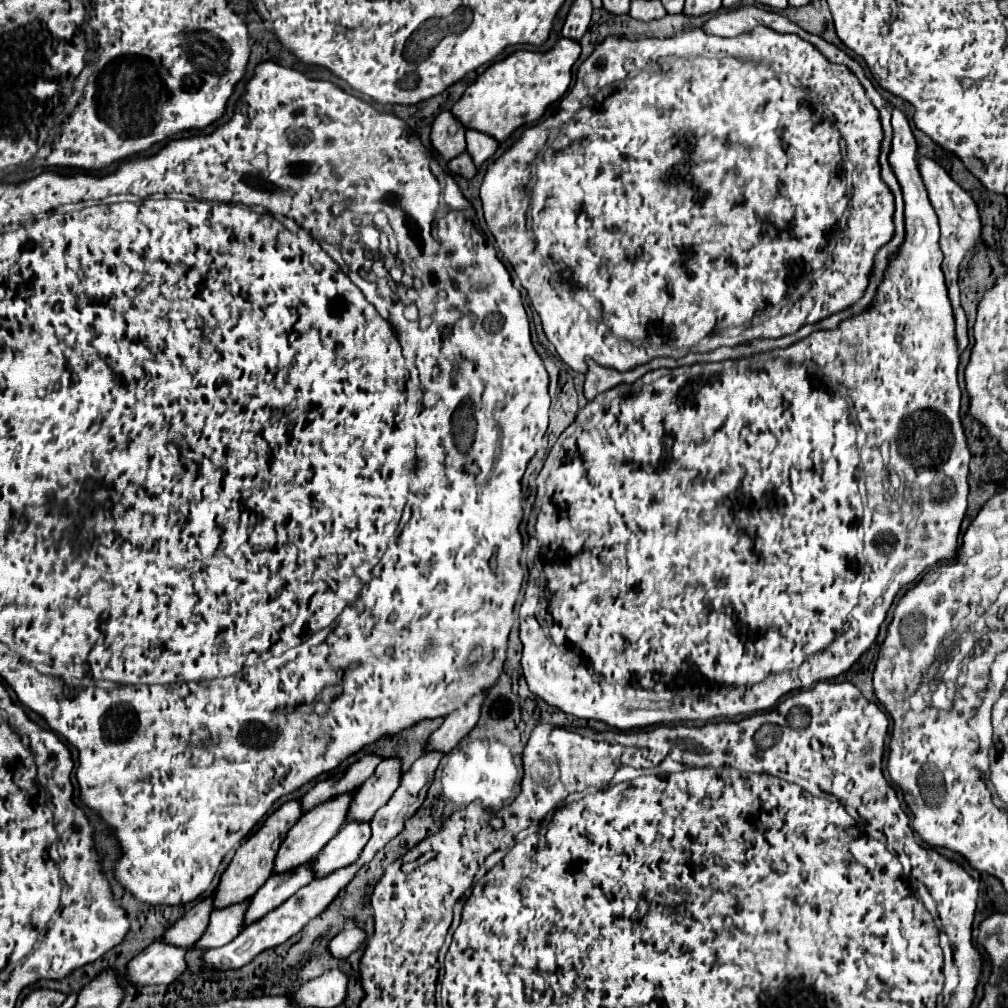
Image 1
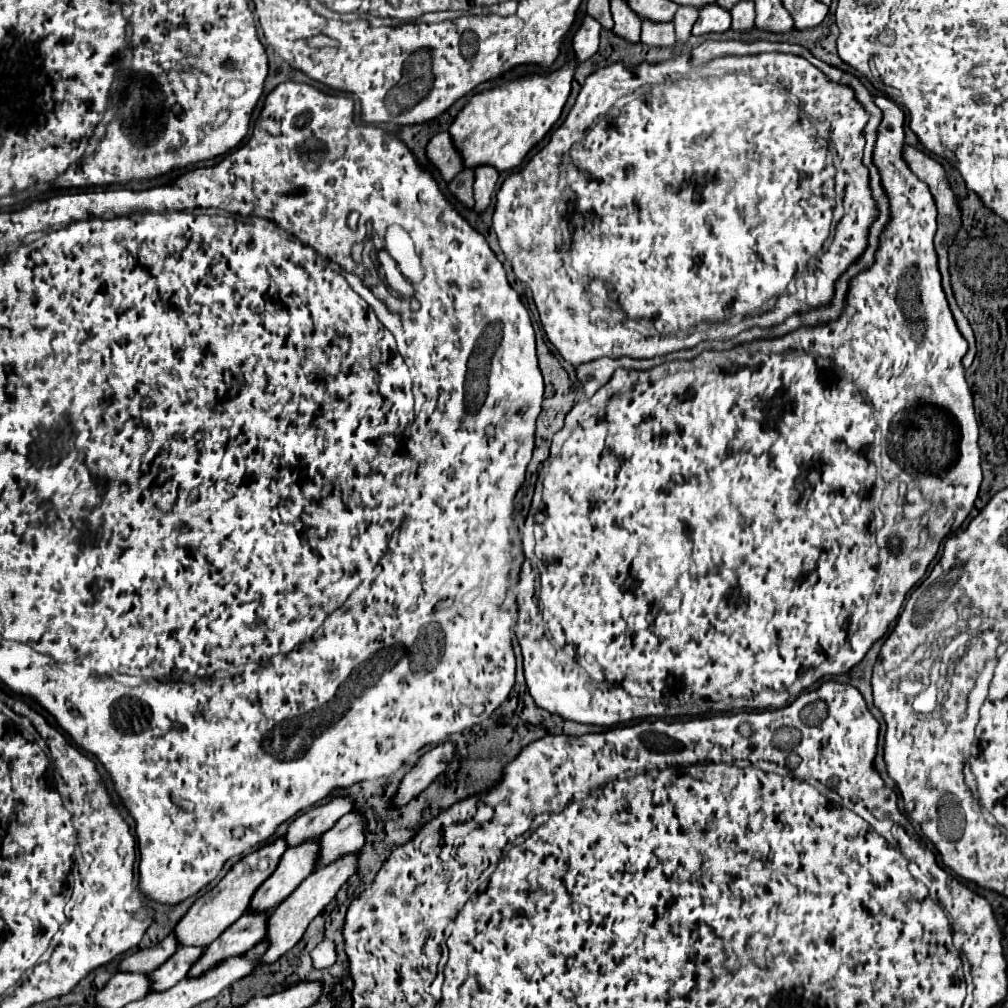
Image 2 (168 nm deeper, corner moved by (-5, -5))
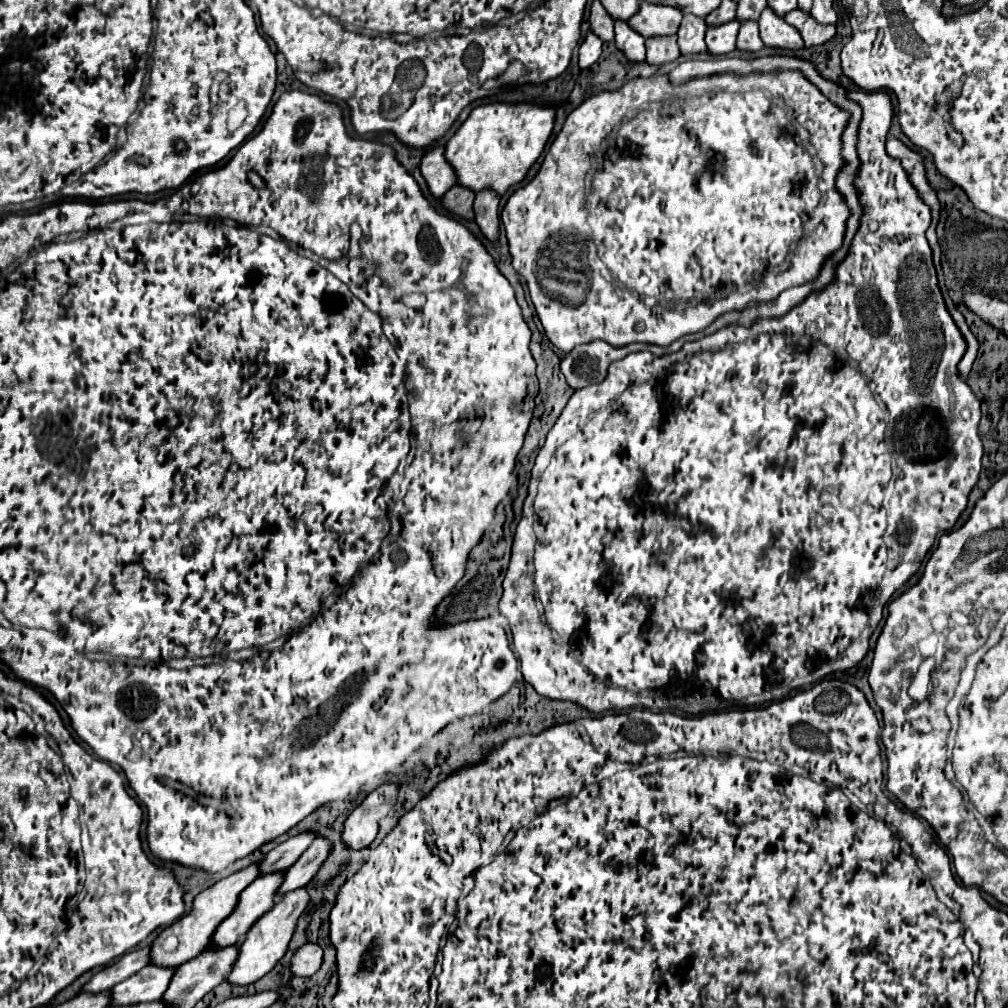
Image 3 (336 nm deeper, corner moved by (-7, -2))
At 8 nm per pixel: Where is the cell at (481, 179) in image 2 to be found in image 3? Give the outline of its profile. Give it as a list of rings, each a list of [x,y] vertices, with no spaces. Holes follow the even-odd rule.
[[[492,190],[478,192],[478,194],[476,194],[476,200],[474,200],[476,224],[480,226],[482,234],[484,234],[488,240],[492,240],[492,242],[498,242],[498,234],[500,234],[498,202],[500,202],[500,198],[498,198]]]

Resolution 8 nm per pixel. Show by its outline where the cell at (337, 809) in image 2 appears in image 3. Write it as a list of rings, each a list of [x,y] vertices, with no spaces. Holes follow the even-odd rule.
[[[308,832],[308,834],[292,836],[292,838],[288,838],[286,842],[278,844],[278,846],[276,846],[274,850],[270,850],[270,852],[266,854],[266,858],[258,864],[260,876],[288,870],[288,868],[302,856],[302,852],[312,844],[312,840],[314,840],[314,834]]]

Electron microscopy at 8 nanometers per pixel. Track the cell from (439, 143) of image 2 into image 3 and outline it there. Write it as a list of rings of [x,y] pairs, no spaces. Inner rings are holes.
[[[436,146],[424,154],[424,158],[420,162],[420,172],[434,198],[442,198],[442,194],[448,192],[456,184],[454,170],[446,162],[442,146]]]

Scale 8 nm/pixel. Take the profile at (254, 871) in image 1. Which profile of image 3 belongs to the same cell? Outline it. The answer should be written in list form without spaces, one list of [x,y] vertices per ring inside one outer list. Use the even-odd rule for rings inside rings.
[[[256,864],[248,866],[246,870],[240,870],[240,872],[234,872],[232,876],[228,878],[222,878],[220,882],[216,882],[214,886],[210,886],[208,890],[200,892],[194,900],[194,906],[188,914],[184,914],[180,920],[176,920],[172,926],[164,928],[158,938],[152,942],[150,946],[150,964],[156,964],[156,966],[170,966],[170,968],[178,968],[180,964],[188,962],[190,958],[196,958],[210,942],[216,926],[234,910],[236,902],[238,902],[238,896],[240,892],[258,878],[256,874]],[[176,942],[176,944],[172,944]]]

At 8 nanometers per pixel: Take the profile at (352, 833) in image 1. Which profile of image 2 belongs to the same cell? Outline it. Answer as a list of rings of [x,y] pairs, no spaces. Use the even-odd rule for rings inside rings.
[[[346,853],[344,857],[328,863],[328,865],[322,865],[320,869],[316,869],[310,877],[306,877],[292,895],[288,895],[268,917],[268,933],[266,937],[270,939],[270,951],[266,951],[266,957],[262,957],[262,963],[274,963],[278,957],[282,957],[286,951],[290,951],[304,935],[306,927],[310,925],[310,921],[320,915],[326,905],[336,897],[336,893],[348,883],[348,879],[356,873],[358,869],[358,859],[360,859],[360,853]]]

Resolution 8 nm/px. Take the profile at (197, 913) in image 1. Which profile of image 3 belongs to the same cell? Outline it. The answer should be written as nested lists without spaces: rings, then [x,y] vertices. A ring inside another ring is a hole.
[[[142,948],[142,950],[132,950],[128,954],[124,954],[124,958],[120,958],[118,962],[114,962],[112,966],[100,970],[92,980],[88,980],[82,986],[82,992],[90,992],[90,994],[98,994],[98,992],[106,992],[112,990],[112,986],[116,986],[118,982],[126,980],[128,976],[136,974],[138,970],[142,970],[144,966],[148,966],[150,958],[148,958],[150,950]]]

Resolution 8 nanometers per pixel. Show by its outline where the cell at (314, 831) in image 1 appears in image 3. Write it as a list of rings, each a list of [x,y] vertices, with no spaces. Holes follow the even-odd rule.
[[[268,874],[268,878],[256,878],[240,894],[236,910],[228,918],[224,918],[224,922],[220,922],[208,946],[212,950],[222,950],[226,946],[238,944],[250,930],[250,926],[274,906],[278,898],[276,890],[280,888],[282,880],[284,874]]]

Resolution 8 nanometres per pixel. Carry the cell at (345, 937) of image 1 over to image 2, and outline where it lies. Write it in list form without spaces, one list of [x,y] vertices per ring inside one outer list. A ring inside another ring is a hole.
[[[324,941],[320,943],[314,951],[312,951],[312,961],[316,969],[326,969],[330,965],[336,963],[336,945],[332,941]]]

